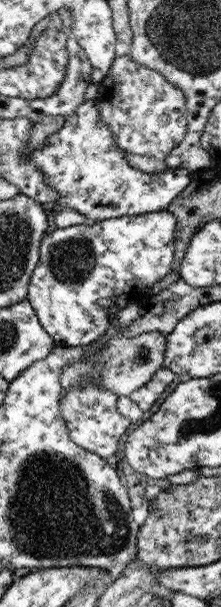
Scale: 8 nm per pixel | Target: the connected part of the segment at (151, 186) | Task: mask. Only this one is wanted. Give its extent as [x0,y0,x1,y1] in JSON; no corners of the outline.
[31,100,191,222]

